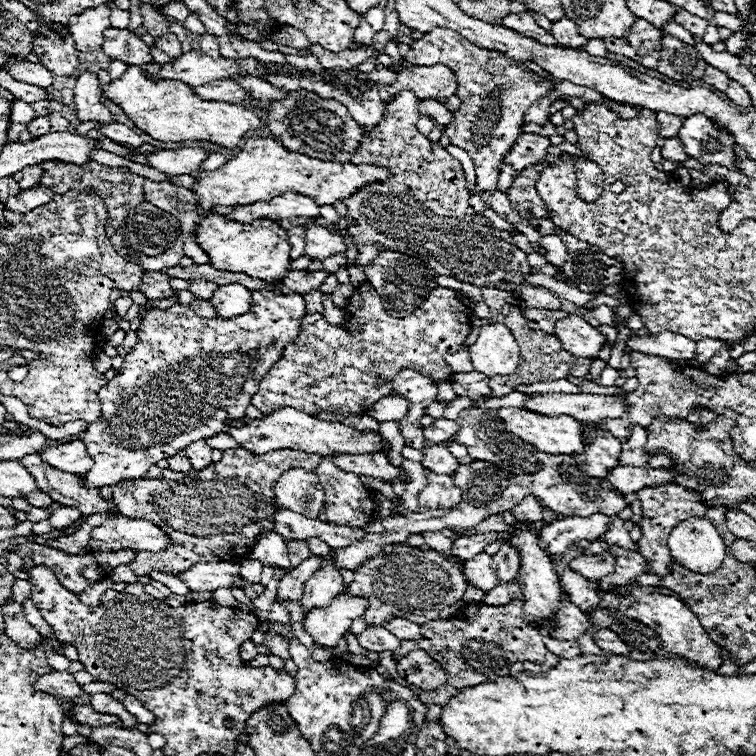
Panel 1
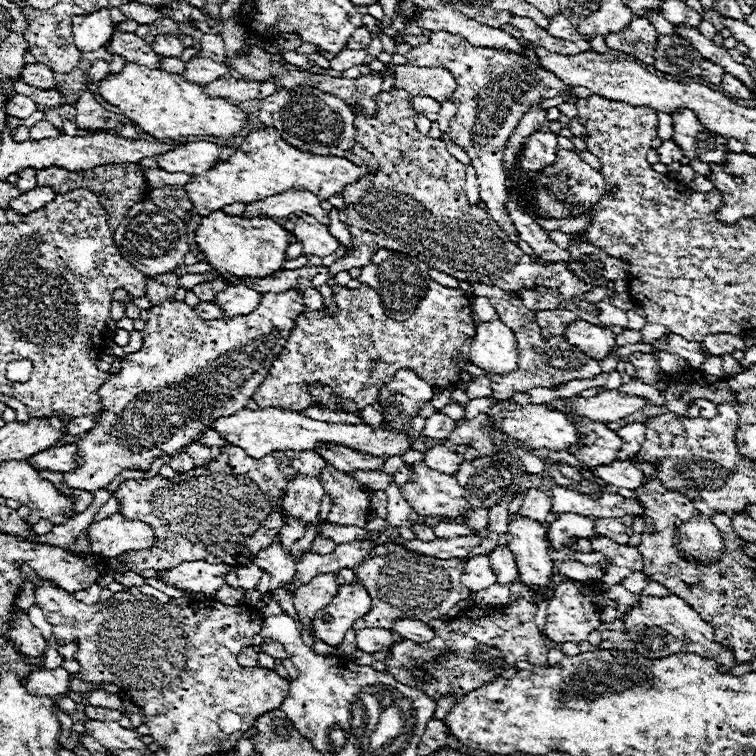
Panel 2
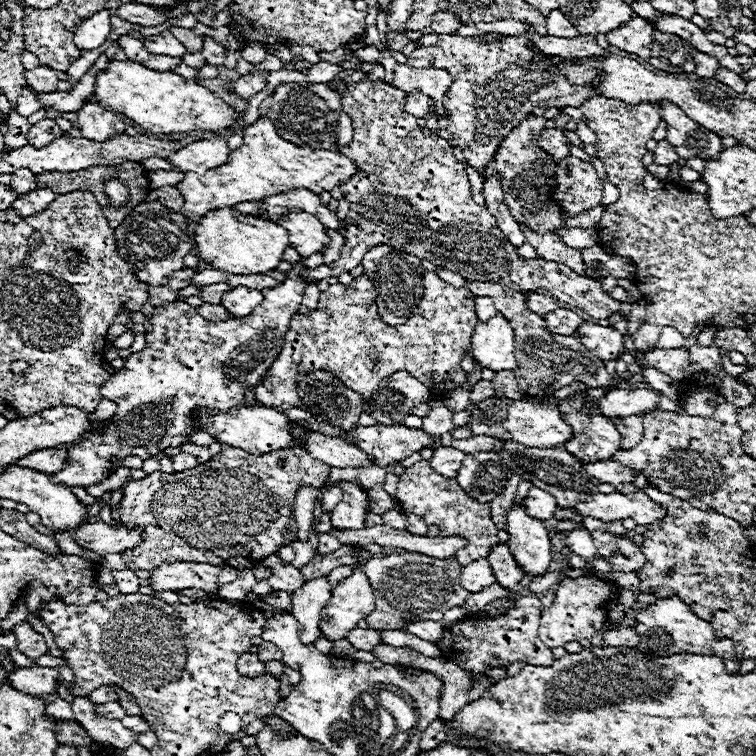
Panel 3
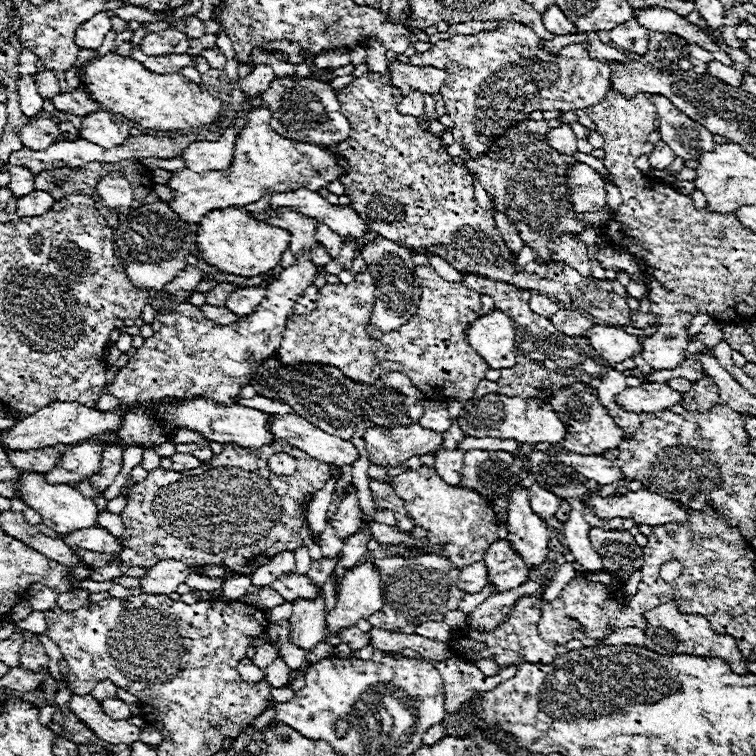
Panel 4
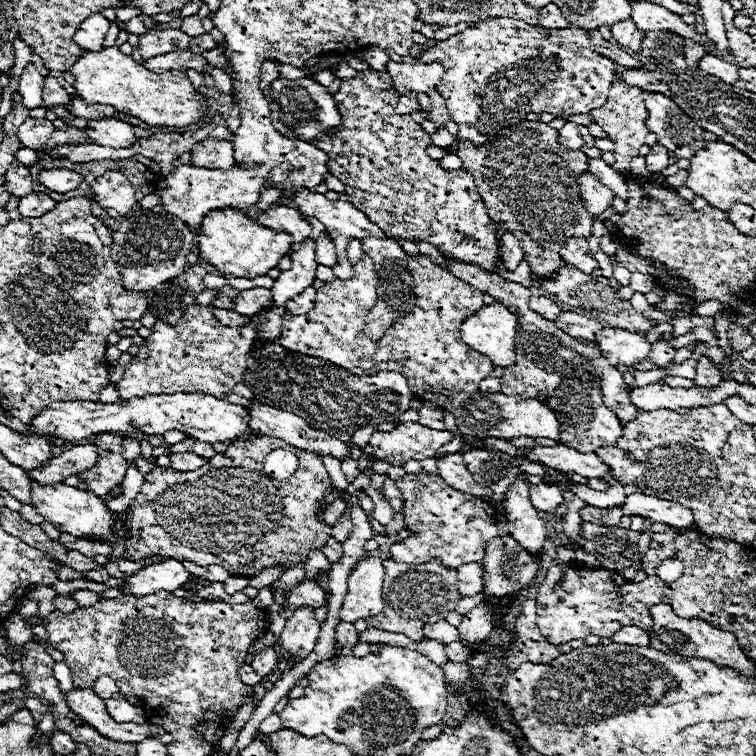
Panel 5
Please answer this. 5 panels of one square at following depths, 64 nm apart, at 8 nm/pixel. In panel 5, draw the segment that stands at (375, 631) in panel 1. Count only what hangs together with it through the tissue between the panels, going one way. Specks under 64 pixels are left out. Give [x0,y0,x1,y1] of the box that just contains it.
[336,622,360,648]

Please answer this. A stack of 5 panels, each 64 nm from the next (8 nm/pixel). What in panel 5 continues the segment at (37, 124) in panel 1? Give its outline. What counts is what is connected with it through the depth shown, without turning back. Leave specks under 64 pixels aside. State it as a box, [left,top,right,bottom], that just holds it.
[18,118,56,150]

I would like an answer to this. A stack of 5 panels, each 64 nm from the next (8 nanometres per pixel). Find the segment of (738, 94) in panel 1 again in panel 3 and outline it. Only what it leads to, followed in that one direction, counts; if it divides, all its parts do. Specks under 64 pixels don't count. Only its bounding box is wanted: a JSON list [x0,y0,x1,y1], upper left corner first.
[716,68,746,94]

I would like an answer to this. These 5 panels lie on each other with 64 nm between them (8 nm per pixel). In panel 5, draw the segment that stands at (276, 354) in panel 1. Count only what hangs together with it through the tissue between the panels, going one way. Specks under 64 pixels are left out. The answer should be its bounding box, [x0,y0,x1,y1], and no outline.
[28,240,316,484]

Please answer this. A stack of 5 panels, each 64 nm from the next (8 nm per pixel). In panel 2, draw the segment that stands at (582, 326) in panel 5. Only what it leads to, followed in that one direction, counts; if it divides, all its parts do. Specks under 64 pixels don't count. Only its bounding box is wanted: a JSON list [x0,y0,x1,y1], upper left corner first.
[536,310,576,336]

